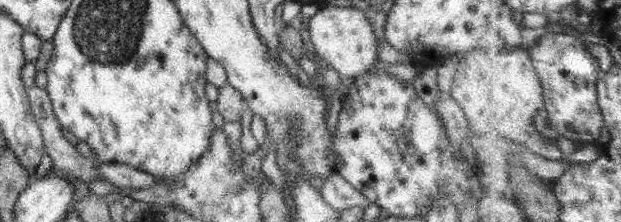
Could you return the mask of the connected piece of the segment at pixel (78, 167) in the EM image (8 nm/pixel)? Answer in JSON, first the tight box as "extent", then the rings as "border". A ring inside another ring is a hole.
{"extent":[27,85,102,184],"border":[[[32,85],[30,89],[27,89],[27,95],[32,115],[41,130],[46,152],[50,155],[53,166],[60,168],[64,174],[80,178],[88,184],[96,179],[102,179],[94,162],[84,157],[76,149],[76,145],[64,137],[62,125],[59,124],[52,110],[52,101],[48,91]]]}

